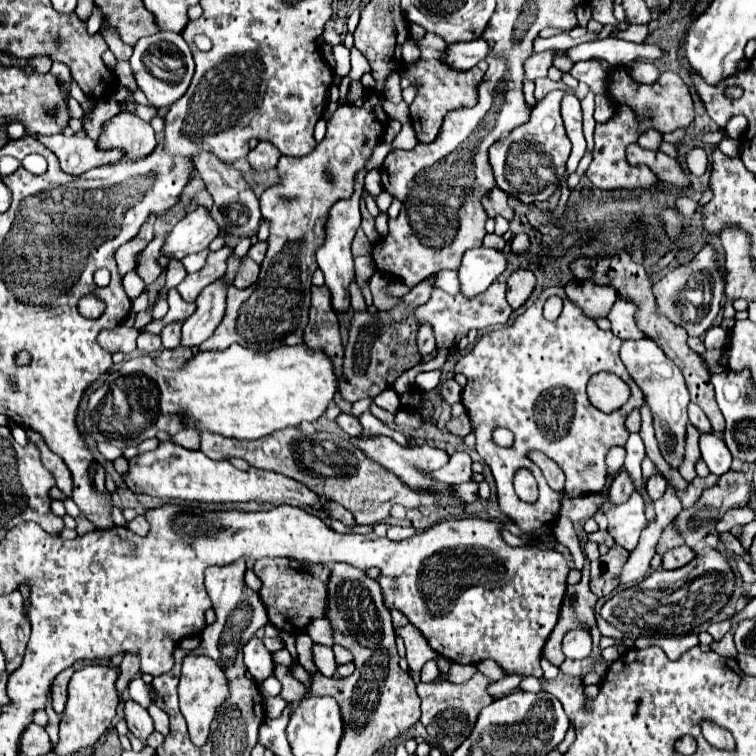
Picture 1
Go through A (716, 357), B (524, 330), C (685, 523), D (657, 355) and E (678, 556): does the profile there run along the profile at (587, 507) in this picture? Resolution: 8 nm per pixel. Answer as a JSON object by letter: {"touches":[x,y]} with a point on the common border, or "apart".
{"A":"apart","B":{"touches":[582,494]},"C":"apart","D":"apart","E":"apart"}

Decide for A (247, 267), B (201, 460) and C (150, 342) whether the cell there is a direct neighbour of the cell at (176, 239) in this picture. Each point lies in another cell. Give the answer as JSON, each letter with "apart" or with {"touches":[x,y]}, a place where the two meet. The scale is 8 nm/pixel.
{"A":"apart","B":"apart","C":"apart"}

